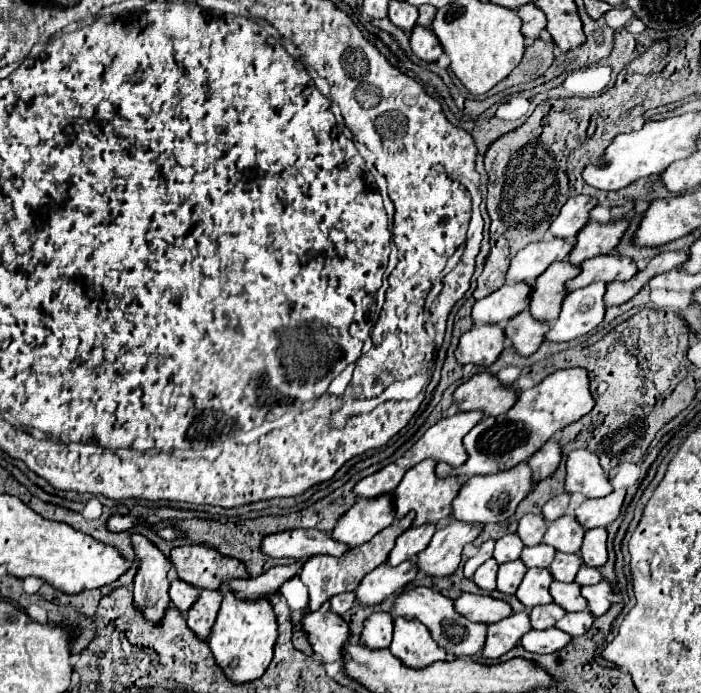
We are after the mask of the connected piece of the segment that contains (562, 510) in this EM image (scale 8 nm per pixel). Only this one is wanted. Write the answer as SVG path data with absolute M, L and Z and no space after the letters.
M563 492L563 494L559 494L559 496L555 496L555 498L551 498L545 506L543 506L543 516L545 516L545 520L557 520L557 518L561 518L563 514L567 514L567 510L569 510L569 500L571 500L571 496L567 494L567 492Z

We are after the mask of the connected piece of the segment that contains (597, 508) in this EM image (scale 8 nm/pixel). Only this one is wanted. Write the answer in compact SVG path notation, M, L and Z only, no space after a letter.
M615 490L603 498L585 498L581 506L575 508L575 516L587 530L607 526L619 518L623 500L625 500L625 490Z

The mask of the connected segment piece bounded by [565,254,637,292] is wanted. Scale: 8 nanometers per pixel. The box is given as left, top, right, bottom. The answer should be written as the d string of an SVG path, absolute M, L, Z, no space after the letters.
M605 254L597 258L589 258L581 264L581 274L567 282L567 292L577 288L585 288L597 280L611 282L611 280L629 280L637 272L637 266L631 258L621 258L617 254Z

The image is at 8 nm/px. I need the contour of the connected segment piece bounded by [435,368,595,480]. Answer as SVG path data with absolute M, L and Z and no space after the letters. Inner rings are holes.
M567 368L549 374L541 384L519 392L515 406L497 418L485 416L463 440L465 450L469 454L467 462L459 468L449 464L437 464L435 474L439 478L457 476L461 480L477 476L477 474L495 474L499 470L509 470L519 462L527 460L535 454L555 432L563 430L565 426L573 424L575 420L583 418L593 408L593 398L589 392L587 370L583 368ZM471 472L471 474L467 474Z

